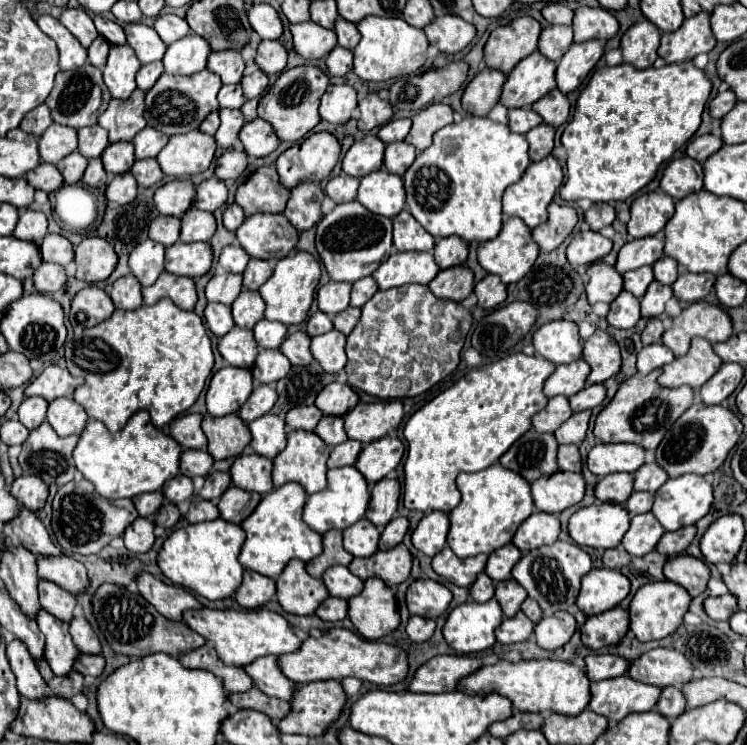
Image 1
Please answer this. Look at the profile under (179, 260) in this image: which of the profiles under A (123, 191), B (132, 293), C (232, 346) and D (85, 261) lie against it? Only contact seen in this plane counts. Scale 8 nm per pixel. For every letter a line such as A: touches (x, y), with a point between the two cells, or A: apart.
A: apart
B: apart
C: apart
D: apart

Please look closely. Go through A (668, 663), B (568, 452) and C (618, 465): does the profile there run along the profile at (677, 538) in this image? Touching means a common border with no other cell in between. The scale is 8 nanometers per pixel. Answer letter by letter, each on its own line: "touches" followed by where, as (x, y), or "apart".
A: apart
B: apart
C: apart

